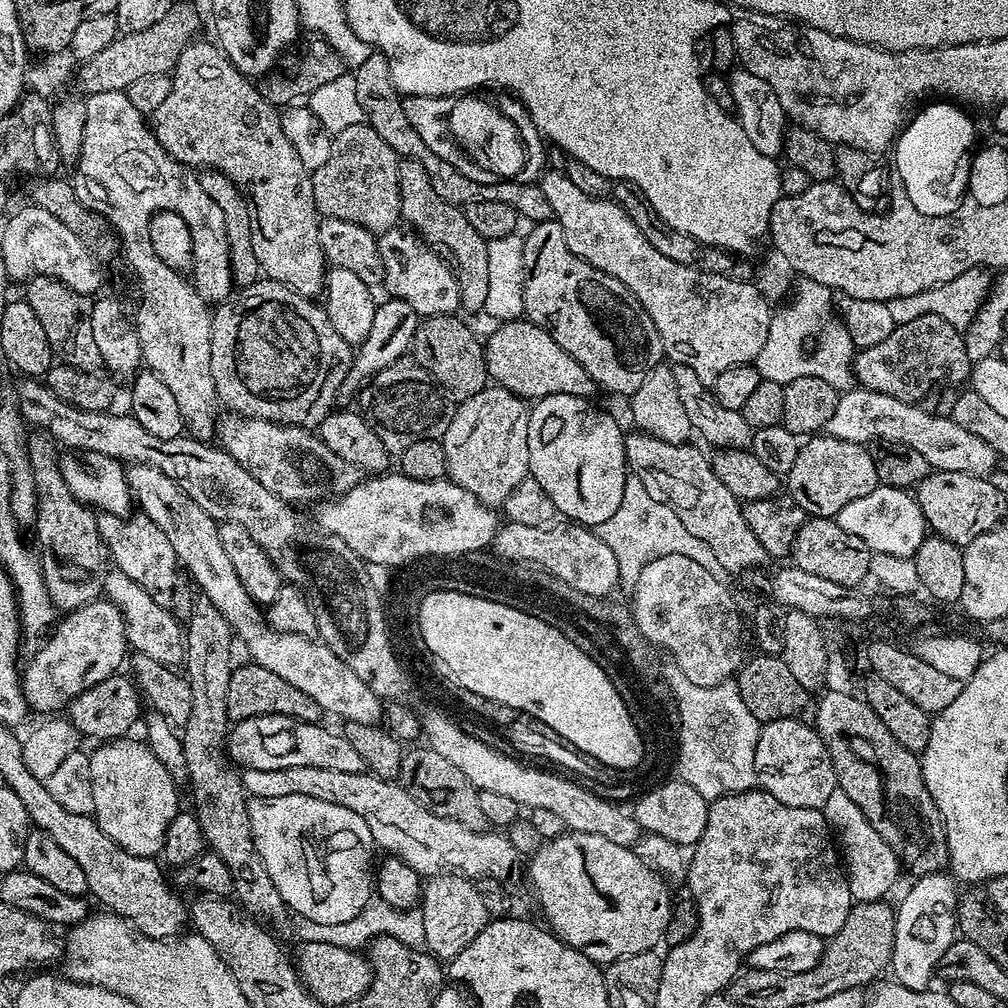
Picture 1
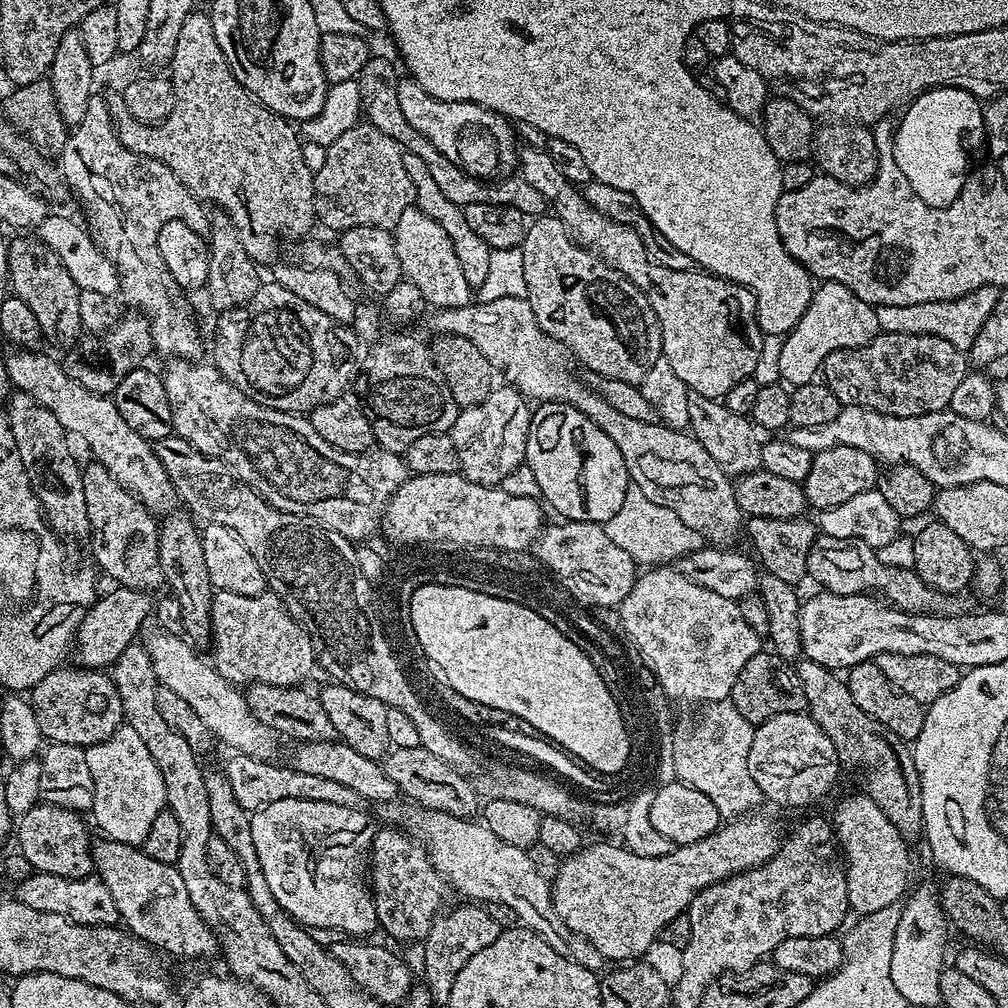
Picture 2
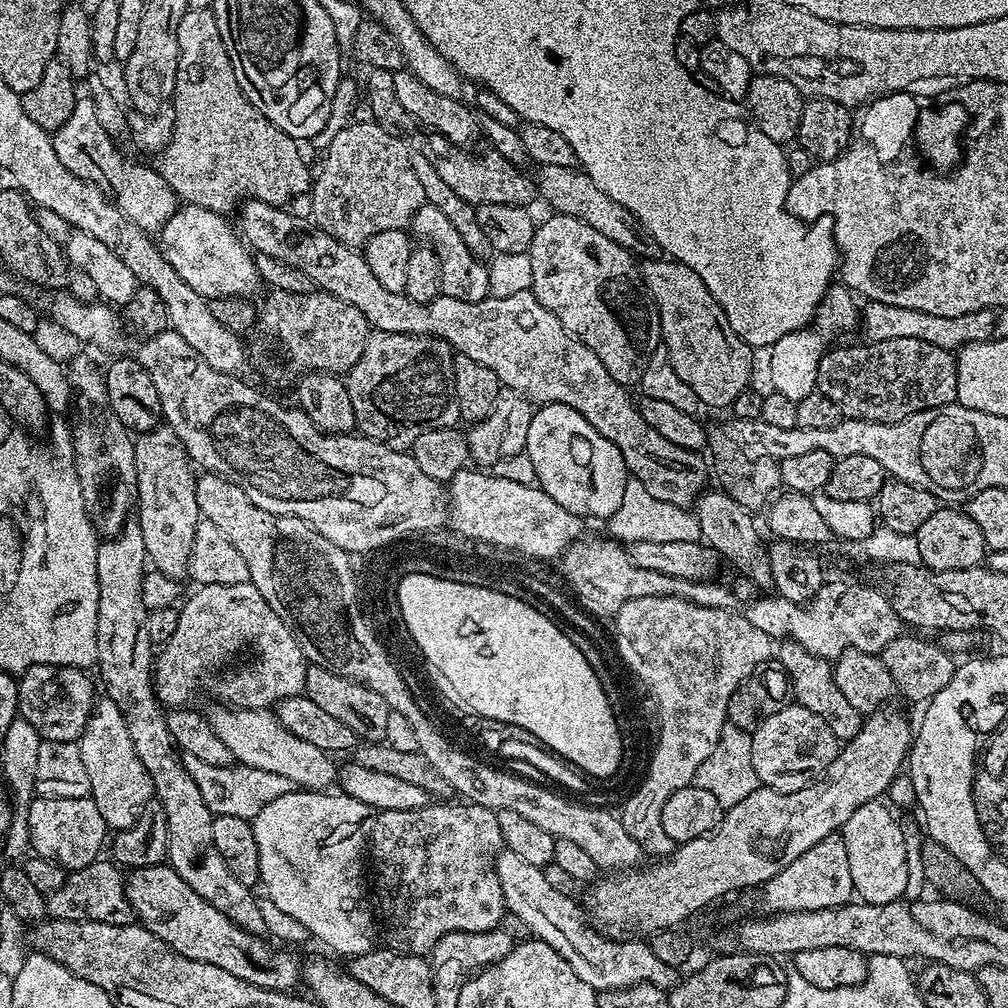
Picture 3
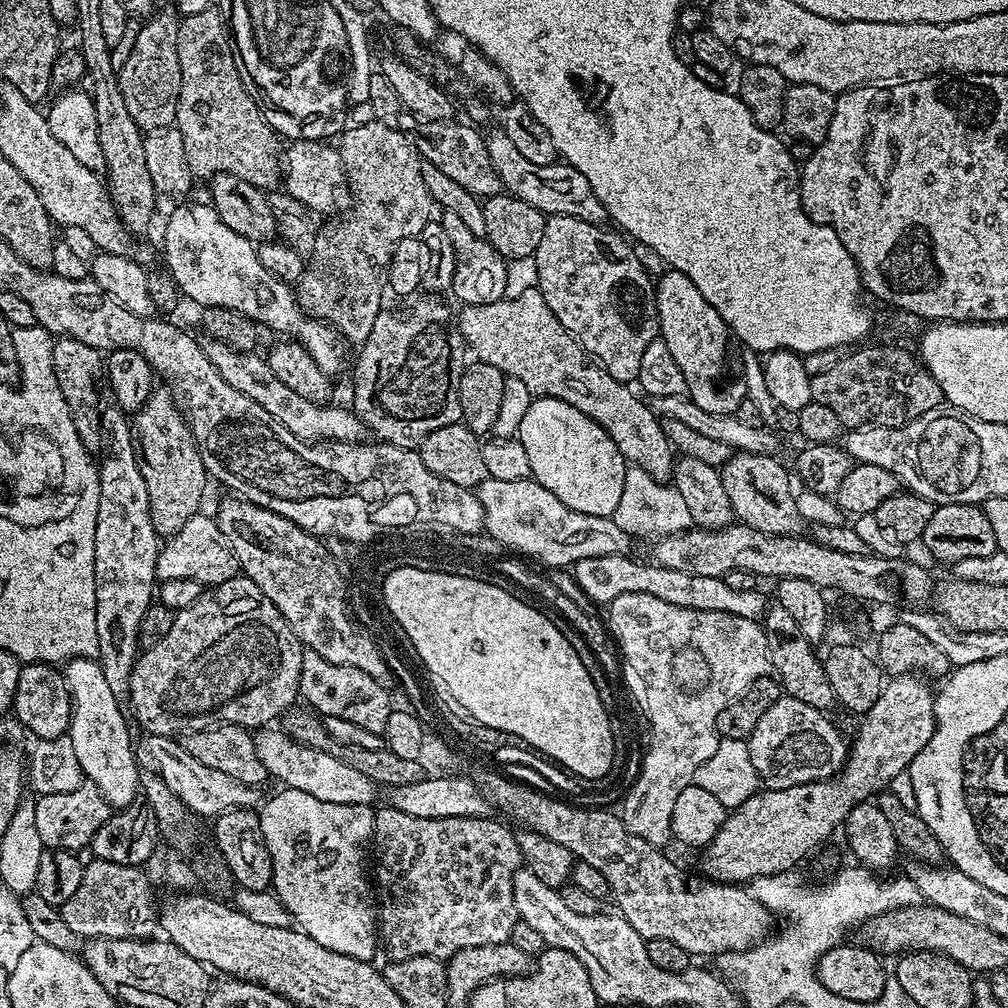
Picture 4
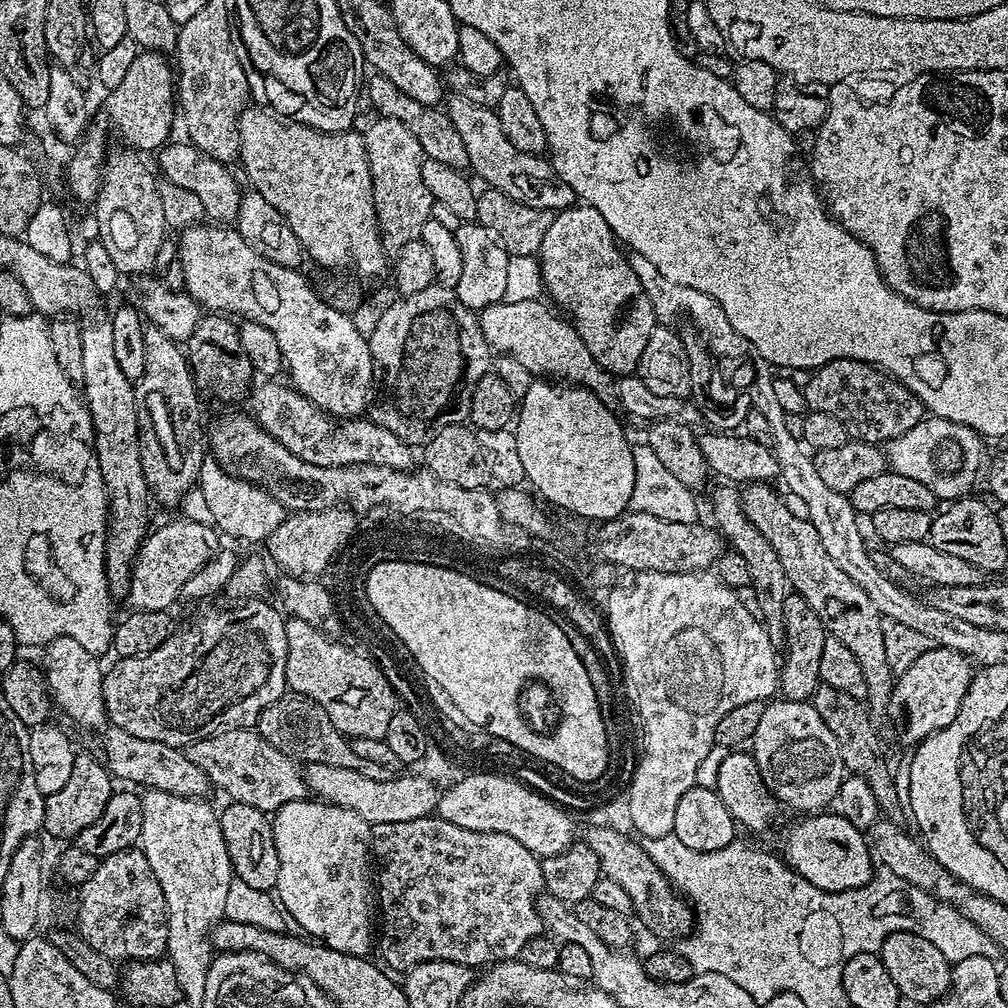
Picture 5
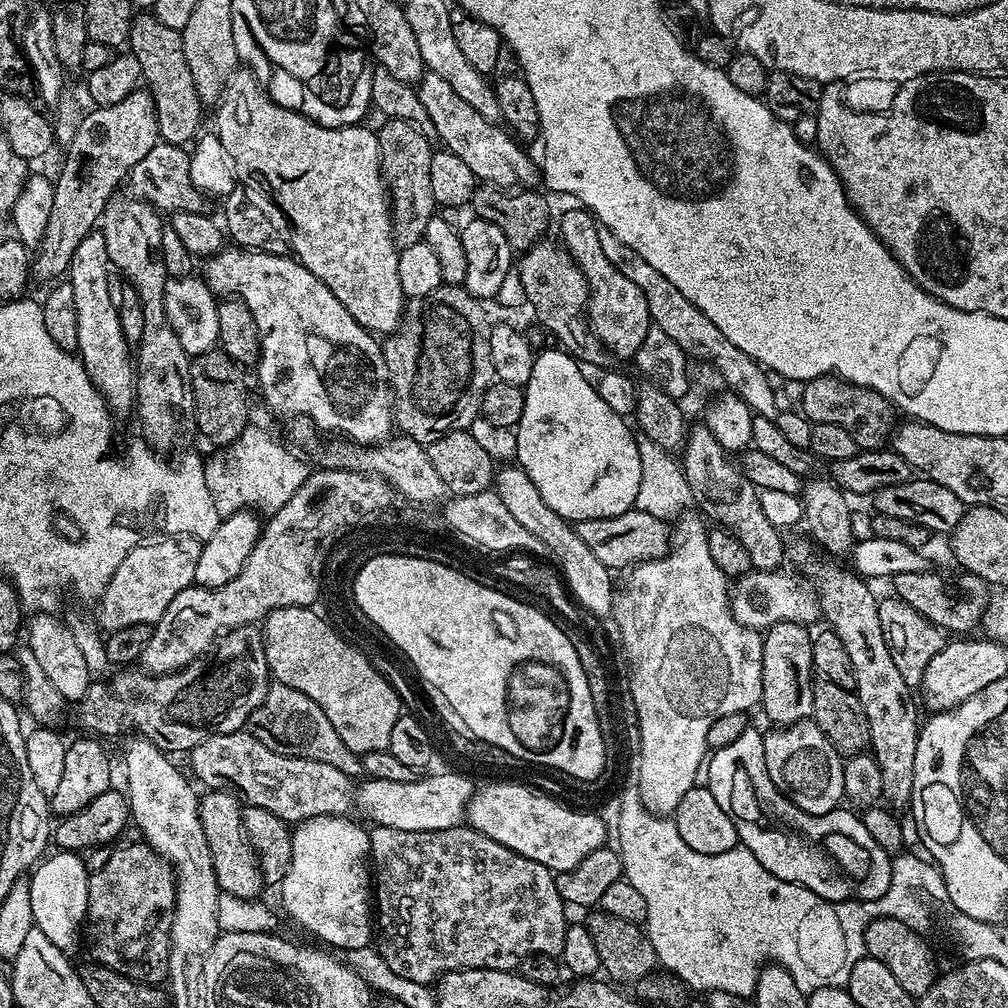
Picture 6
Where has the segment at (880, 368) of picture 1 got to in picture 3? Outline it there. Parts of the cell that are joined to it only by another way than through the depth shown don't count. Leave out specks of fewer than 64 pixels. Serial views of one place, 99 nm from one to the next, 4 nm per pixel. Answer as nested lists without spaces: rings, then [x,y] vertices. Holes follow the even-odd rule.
[[[913,338],[861,343],[853,348],[833,347],[825,352],[816,371],[816,388],[838,406],[841,417],[871,420],[873,424],[893,424],[927,408],[957,403],[956,362],[951,351]]]

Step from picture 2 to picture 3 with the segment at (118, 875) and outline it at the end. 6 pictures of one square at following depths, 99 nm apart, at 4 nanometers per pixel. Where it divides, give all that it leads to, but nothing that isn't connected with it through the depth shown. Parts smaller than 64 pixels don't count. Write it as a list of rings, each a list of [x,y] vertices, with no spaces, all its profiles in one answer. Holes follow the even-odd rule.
[[[167,863],[155,864],[149,868],[134,868],[127,873],[126,883],[128,886],[128,901],[132,907],[135,919],[148,928],[158,938],[162,938],[162,942],[166,942],[166,946],[170,946],[178,954],[182,954],[191,960],[198,962],[206,962],[210,966],[219,966],[222,970],[227,970],[229,974],[234,974],[234,978],[242,978],[246,982],[250,982],[259,988],[269,988],[275,992],[288,992],[297,983],[302,980],[302,960],[296,957],[294,953],[287,952],[287,947],[276,946],[272,949],[267,939],[254,936],[252,933],[240,928],[234,922],[230,922],[230,918],[226,918],[222,914],[222,910],[218,910],[210,902],[206,902],[198,894],[194,894],[194,890],[190,890],[190,886],[186,886],[186,882],[182,882],[182,878],[178,878],[178,874]]]

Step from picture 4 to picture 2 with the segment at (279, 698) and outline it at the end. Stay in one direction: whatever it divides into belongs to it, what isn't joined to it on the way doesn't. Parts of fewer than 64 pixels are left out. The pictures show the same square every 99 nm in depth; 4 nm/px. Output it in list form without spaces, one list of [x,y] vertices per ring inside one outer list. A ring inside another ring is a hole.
[[[217,591],[212,598],[212,639],[210,649],[216,655],[214,667],[222,673],[230,683],[237,686],[253,684],[269,684],[270,686],[300,686],[317,667],[316,655],[312,649],[312,639],[308,637],[304,627],[286,610],[286,606],[278,597],[265,594],[263,596],[247,596],[233,592]]]

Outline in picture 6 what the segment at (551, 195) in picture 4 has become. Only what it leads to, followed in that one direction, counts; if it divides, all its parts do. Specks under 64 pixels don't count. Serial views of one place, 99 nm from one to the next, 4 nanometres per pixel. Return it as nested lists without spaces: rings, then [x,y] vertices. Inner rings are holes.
[[[425,71],[424,77],[416,88],[418,98],[430,118],[436,131],[435,139],[441,140],[443,147],[449,152],[458,154],[470,170],[474,170],[477,181],[485,184],[494,184],[497,188],[509,190],[528,190],[538,180],[538,164],[523,152],[521,145],[503,127],[497,123],[482,118],[474,106],[462,102],[454,89],[449,86],[438,74]]]

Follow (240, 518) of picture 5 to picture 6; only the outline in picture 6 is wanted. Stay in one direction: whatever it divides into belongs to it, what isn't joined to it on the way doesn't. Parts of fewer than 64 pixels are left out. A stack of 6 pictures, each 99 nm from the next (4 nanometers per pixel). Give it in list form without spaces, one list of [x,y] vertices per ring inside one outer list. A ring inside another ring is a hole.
[[[249,422],[234,442],[215,449],[212,458],[204,463],[203,473],[206,476],[206,486],[209,487],[210,496],[215,509],[221,518],[232,516],[238,511],[258,511],[261,515],[269,516],[280,510],[284,504],[296,493],[296,490],[306,482],[312,471],[300,457],[288,450],[284,445],[276,442],[271,434],[256,422]]]

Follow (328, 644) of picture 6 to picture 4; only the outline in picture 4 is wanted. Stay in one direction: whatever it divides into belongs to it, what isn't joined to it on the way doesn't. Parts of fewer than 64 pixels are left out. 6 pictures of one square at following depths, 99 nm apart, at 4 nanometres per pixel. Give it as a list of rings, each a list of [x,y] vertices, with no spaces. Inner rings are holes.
[[[304,652],[300,670],[300,696],[303,703],[321,717],[346,718],[346,722],[355,722],[357,726],[362,726],[362,730],[383,734],[386,718],[390,718],[394,710],[388,691],[385,685],[370,678],[370,674],[362,674],[362,670],[354,666],[338,666],[334,662],[326,662],[326,658],[316,652]]]

